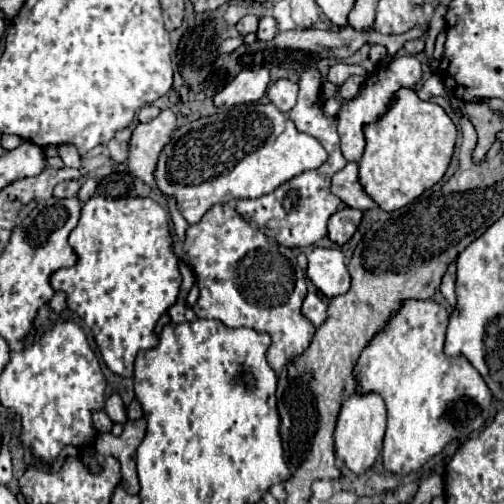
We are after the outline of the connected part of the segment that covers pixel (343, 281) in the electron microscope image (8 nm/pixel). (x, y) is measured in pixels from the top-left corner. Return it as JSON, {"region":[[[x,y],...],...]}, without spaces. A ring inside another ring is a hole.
{"region":[[[312,249],[308,253],[308,277],[328,299],[350,289],[350,275],[340,249]]]}

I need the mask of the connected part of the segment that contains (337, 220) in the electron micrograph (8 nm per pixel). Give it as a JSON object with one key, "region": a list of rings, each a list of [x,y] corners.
{"region":[[[344,207],[342,211],[336,211],[328,221],[328,239],[338,245],[344,245],[356,231],[360,219],[362,219],[362,213],[358,209]]]}

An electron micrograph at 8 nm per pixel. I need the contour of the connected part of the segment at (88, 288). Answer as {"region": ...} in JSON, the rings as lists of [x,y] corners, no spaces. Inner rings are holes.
{"region":[[[95,195],[82,205],[80,221],[70,233],[70,245],[78,255],[78,263],[54,271],[50,277],[50,285],[54,291],[66,293],[68,309],[80,315],[84,323],[92,329],[92,335],[102,351],[106,365],[116,375],[132,377],[138,351],[146,351],[158,345],[158,335],[154,333],[154,327],[158,319],[176,303],[182,283],[178,259],[172,249],[168,213],[152,199],[133,195],[112,199]]]}

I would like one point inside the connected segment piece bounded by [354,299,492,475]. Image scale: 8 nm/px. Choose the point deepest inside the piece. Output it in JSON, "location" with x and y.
{"location":[431,398]}

